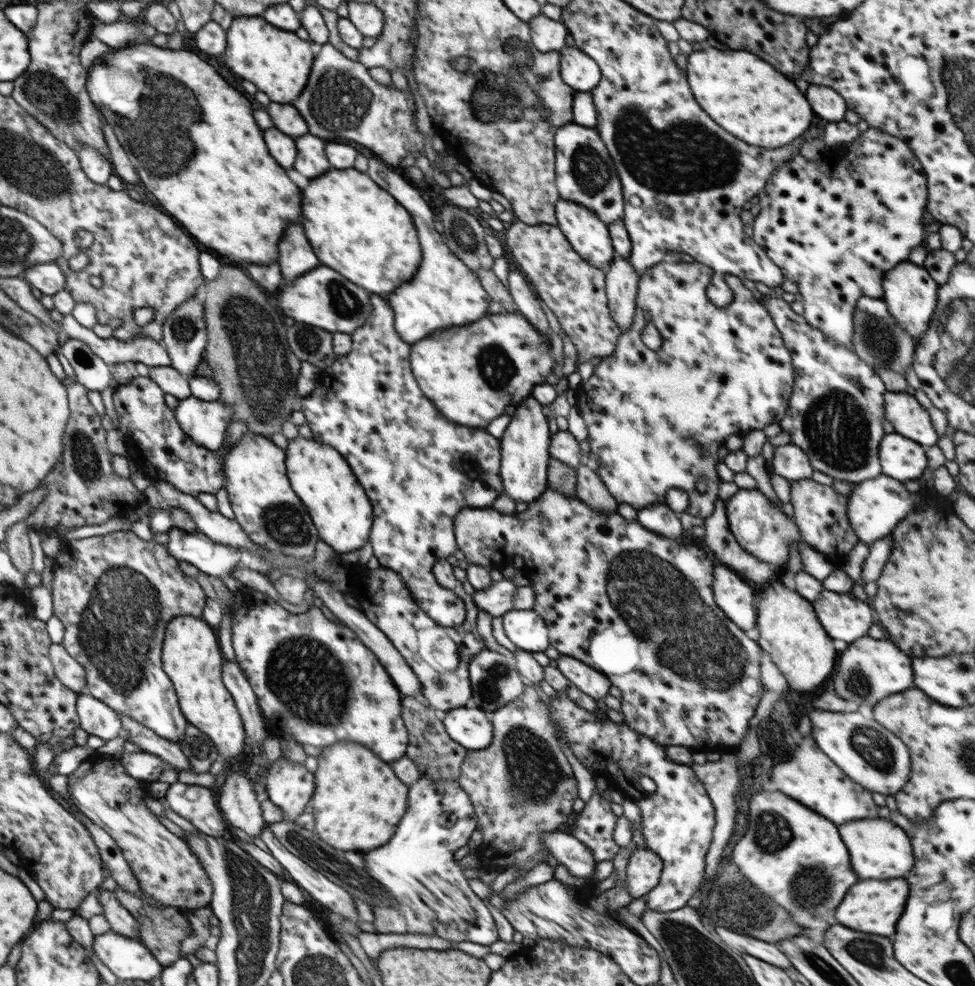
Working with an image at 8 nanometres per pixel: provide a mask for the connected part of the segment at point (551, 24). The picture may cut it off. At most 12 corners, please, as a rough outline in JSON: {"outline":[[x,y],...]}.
{"outline":[[540,13],[528,22],[540,52],[566,47],[568,30]]}

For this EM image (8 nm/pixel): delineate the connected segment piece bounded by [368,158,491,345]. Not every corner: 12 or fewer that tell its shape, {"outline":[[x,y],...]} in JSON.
{"outline":[[370,158],[368,176],[414,216],[422,260],[383,297],[411,345],[472,324],[490,296],[434,229],[404,174]]}

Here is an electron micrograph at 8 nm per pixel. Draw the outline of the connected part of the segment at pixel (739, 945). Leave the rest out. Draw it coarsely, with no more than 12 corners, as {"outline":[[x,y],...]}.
{"outline":[[715,925],[717,935],[744,955],[792,968],[775,945]]}

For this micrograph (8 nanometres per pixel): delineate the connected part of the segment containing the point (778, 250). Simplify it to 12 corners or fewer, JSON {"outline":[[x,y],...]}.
{"outline":[[870,127],[794,153],[753,239],[850,352],[861,297],[925,240],[926,173]]}

